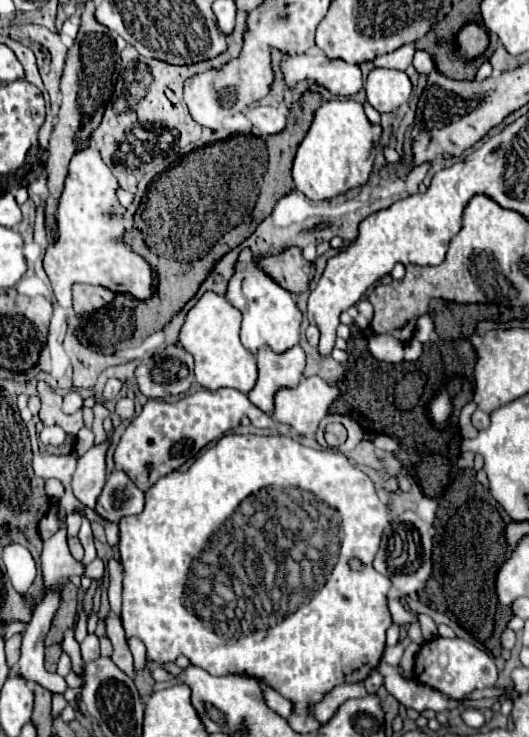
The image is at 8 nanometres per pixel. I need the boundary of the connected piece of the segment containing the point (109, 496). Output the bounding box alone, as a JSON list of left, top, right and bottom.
[96,469,144,521]

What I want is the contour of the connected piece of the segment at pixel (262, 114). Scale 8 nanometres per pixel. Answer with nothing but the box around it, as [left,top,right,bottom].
[246,107,286,135]

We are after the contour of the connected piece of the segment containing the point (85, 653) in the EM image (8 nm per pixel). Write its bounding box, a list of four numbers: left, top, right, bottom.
[80,633,100,663]

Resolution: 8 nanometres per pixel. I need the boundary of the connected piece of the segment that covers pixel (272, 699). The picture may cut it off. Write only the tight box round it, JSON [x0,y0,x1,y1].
[264,689,292,717]

